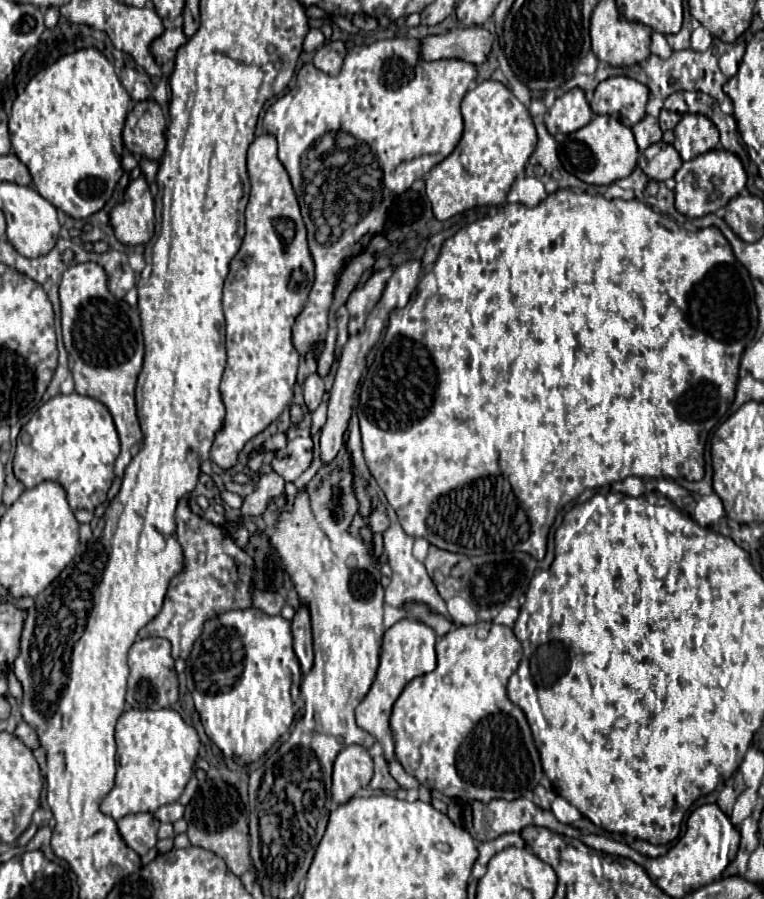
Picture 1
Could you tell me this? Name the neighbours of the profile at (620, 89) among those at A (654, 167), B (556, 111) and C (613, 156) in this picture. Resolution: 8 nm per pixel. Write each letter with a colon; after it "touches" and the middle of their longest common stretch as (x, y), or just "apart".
A: apart
B: touches (591, 108)
C: touches (614, 118)

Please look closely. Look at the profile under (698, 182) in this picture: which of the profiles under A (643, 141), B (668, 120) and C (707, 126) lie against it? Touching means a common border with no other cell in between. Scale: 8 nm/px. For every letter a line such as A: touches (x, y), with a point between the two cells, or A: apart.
A: apart
B: apart
C: touches (701, 154)

